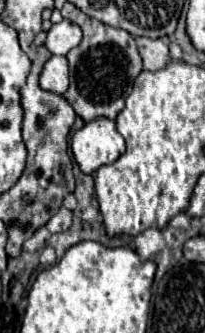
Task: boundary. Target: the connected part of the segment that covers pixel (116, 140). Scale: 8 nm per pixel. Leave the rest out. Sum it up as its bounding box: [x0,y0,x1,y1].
[72,117,124,175]

